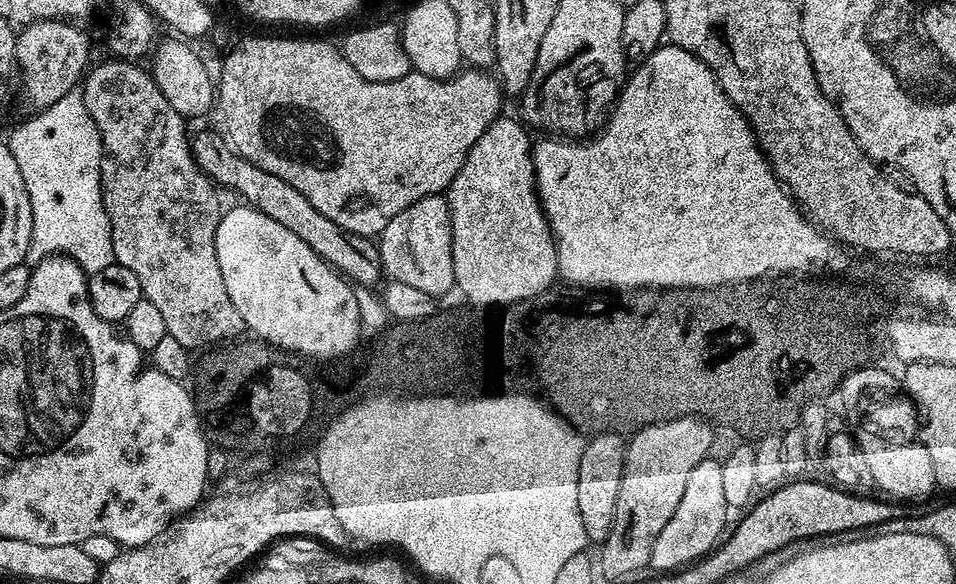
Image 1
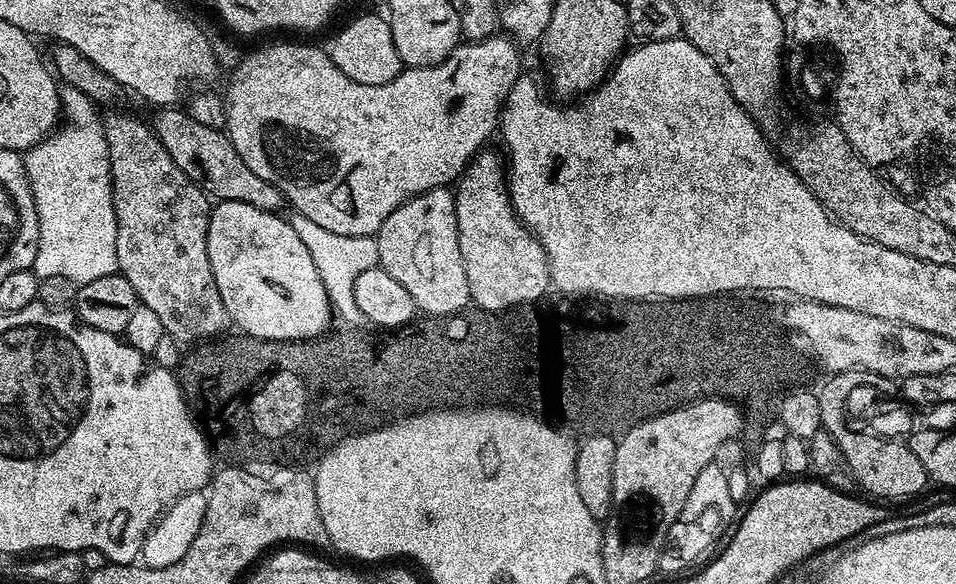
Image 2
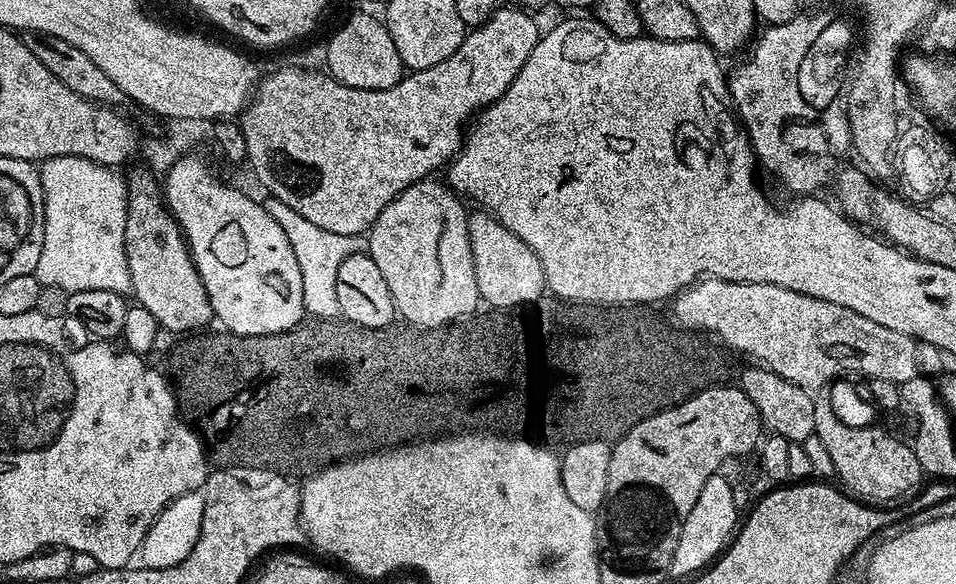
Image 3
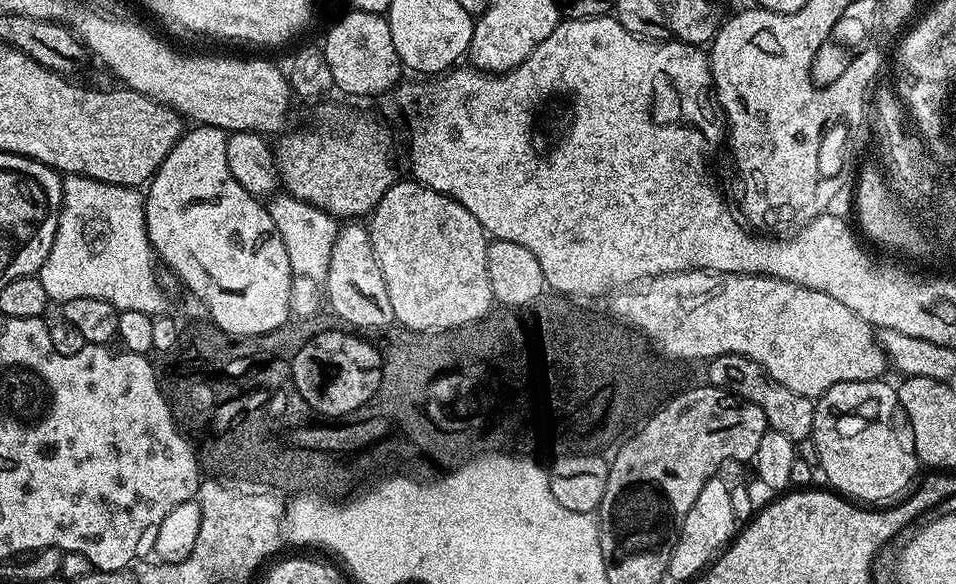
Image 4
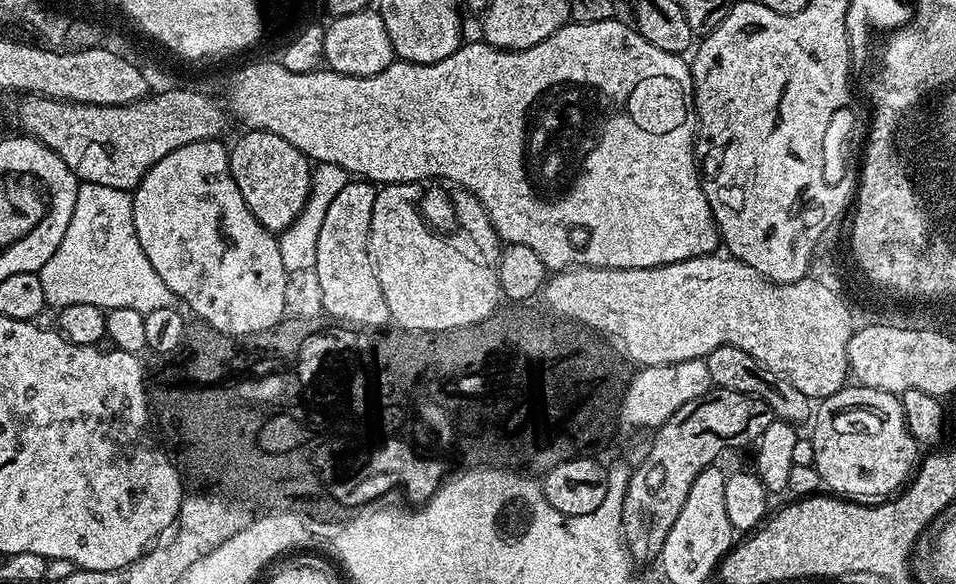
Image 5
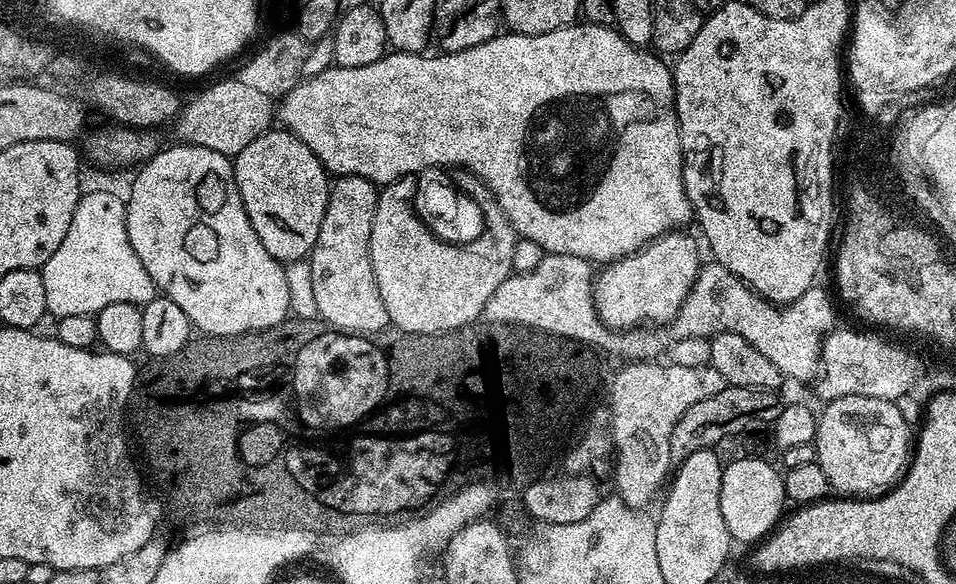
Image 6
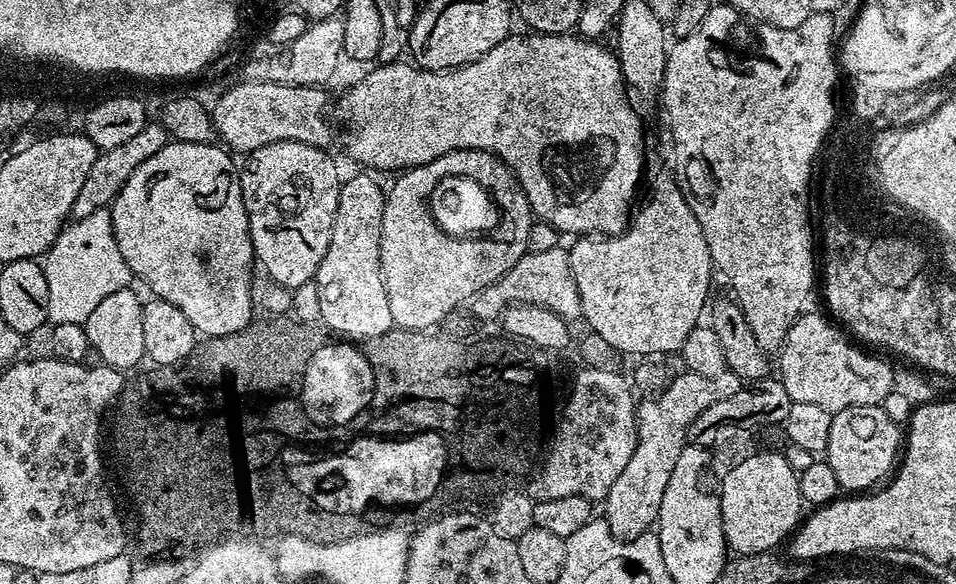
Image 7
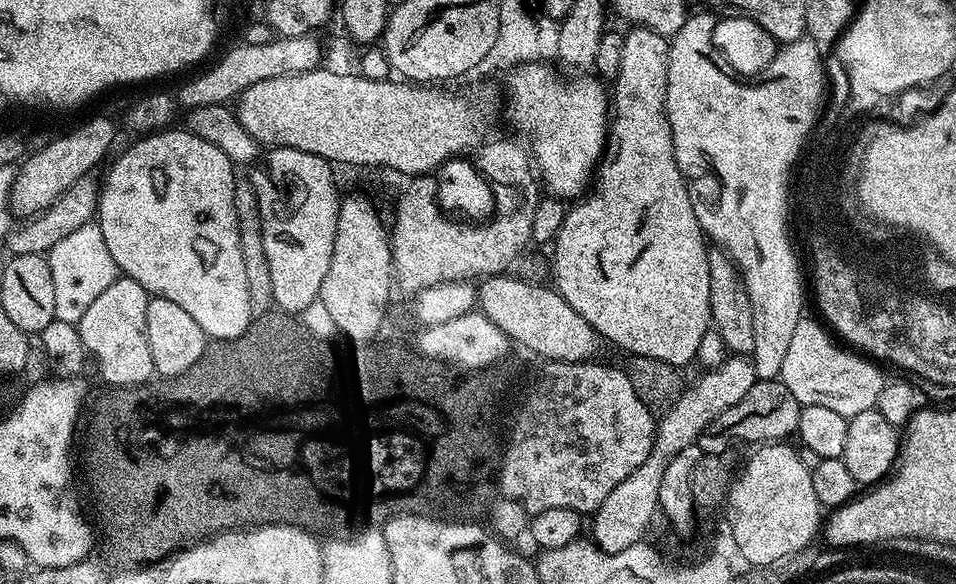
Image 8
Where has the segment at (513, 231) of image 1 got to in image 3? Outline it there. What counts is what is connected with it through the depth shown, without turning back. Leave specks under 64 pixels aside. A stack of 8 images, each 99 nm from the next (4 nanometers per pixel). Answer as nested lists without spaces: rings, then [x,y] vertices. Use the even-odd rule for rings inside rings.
[[[483,210],[473,211],[469,215],[468,233],[470,250],[474,254],[474,278],[478,278],[480,299],[489,309],[523,300],[532,302],[532,296],[540,294],[542,262],[538,262],[538,254],[534,254],[534,250],[530,250],[530,246],[526,246],[518,234],[510,234],[502,222]]]

